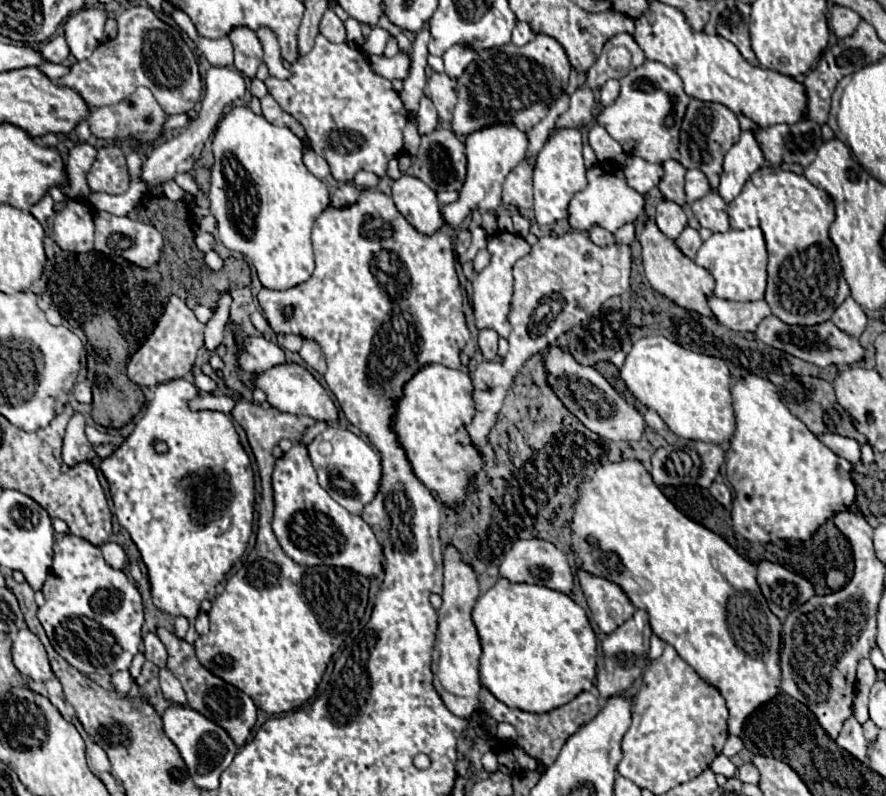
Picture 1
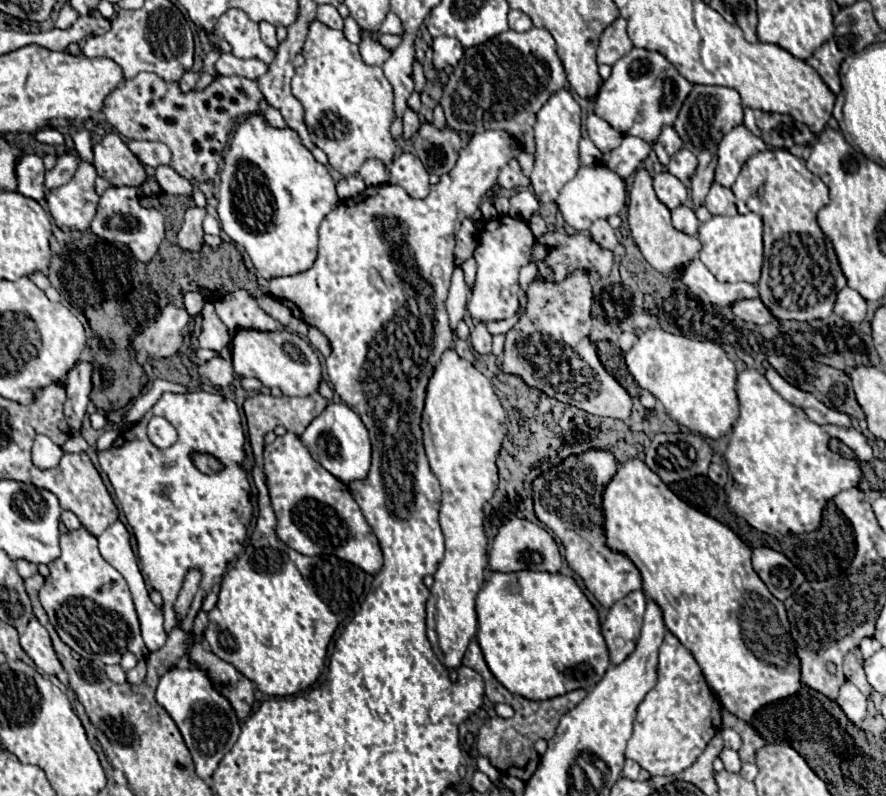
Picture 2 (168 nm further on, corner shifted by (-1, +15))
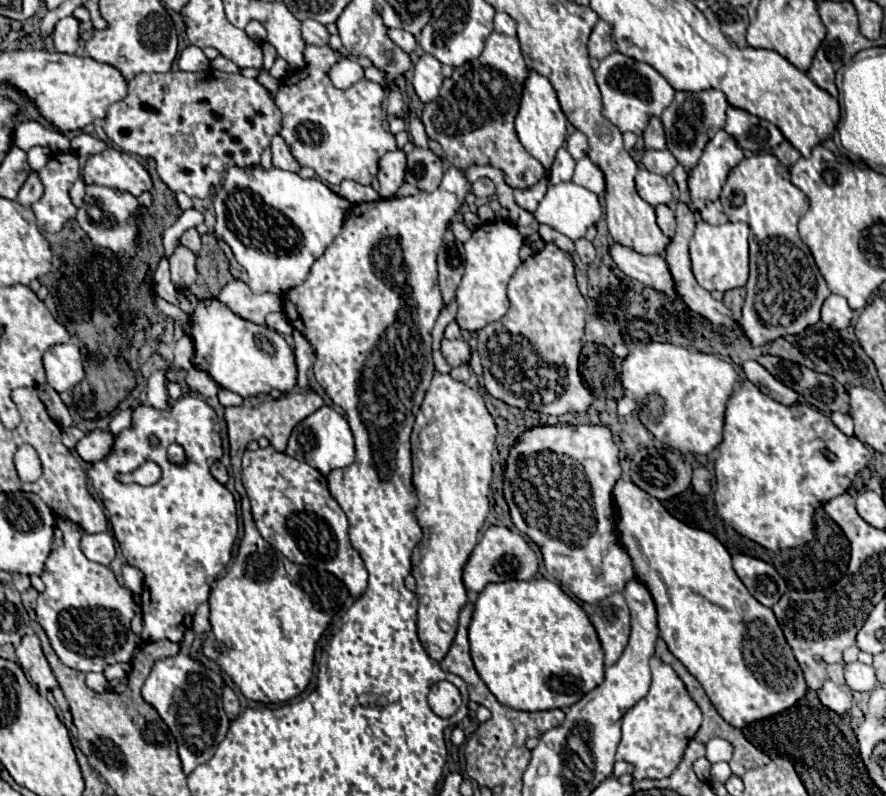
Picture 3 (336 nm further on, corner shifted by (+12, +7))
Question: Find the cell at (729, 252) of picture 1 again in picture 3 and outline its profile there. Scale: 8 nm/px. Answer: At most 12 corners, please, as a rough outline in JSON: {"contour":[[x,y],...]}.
{"contour":[[697,222],[689,242],[705,290],[749,277],[749,226]]}

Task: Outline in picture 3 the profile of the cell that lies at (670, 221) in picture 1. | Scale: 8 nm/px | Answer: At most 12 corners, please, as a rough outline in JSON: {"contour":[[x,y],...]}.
{"contour":[[641,168],[639,196],[651,206],[671,202],[671,188],[659,174]]}

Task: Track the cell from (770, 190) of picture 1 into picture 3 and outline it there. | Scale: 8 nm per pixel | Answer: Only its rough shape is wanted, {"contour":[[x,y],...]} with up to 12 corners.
{"contour":[[773,154],[719,202],[751,228],[741,328],[753,346],[819,322],[831,294],[797,232],[809,198]]}

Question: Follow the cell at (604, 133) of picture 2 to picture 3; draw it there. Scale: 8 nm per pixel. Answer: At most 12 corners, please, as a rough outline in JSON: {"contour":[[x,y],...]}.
{"contour":[[581,132],[567,138],[567,150],[575,160],[587,156],[587,138]]}

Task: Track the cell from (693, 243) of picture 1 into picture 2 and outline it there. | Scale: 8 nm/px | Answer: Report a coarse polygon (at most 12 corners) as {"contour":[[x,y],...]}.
{"contour":[[688,206],[672,212],[676,230],[688,236],[698,232],[698,218]]}

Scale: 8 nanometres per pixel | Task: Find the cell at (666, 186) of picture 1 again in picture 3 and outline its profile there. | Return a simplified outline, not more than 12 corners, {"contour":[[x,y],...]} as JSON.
{"contour":[[657,116],[643,132],[645,148],[663,150],[665,132]]}

